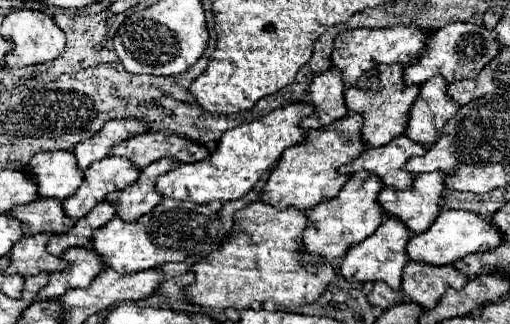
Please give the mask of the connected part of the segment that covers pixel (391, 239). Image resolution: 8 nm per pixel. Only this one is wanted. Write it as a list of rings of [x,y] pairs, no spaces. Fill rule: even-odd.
[[[386,218],[384,224],[378,226],[378,230],[368,236],[366,240],[354,244],[354,248],[350,248],[350,252],[346,252],[346,256],[342,258],[342,262],[338,264],[336,272],[342,274],[348,282],[376,282],[382,280],[386,282],[392,290],[400,290],[402,286],[402,268],[408,262],[408,254],[406,254],[406,244],[410,238],[410,230],[404,224],[398,224],[396,218]]]

